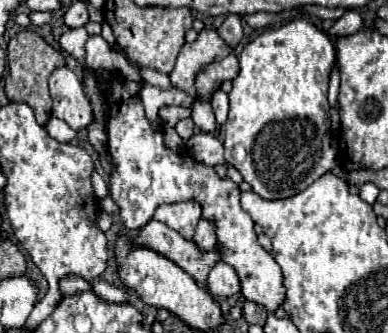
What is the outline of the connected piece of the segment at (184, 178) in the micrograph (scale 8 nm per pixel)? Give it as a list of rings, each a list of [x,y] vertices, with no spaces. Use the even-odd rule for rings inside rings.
[[[111,78],[107,80],[109,118],[107,118],[107,152],[111,156],[113,174],[109,176],[109,196],[121,208],[121,222],[127,230],[143,228],[163,204],[193,200],[201,206],[201,218],[215,222],[217,250],[225,264],[233,266],[241,282],[241,294],[275,312],[285,298],[283,276],[279,264],[265,252],[253,230],[253,220],[239,206],[239,186],[221,178],[211,166],[197,162],[187,150],[171,150],[163,142],[163,132],[155,130],[145,116],[141,88],[145,82]]]

